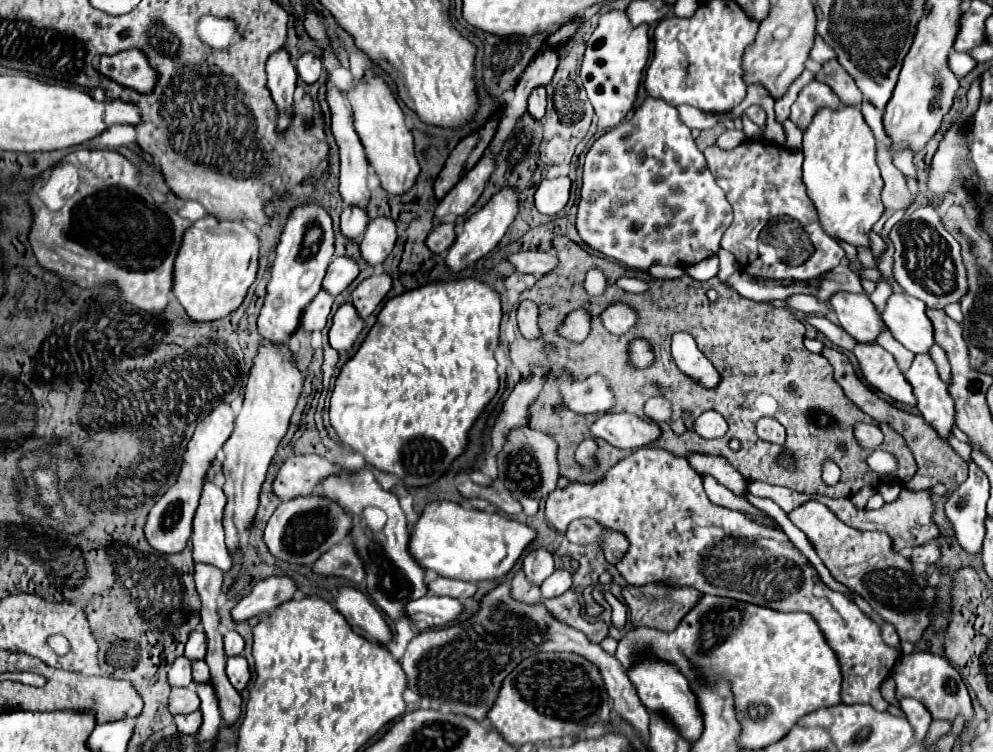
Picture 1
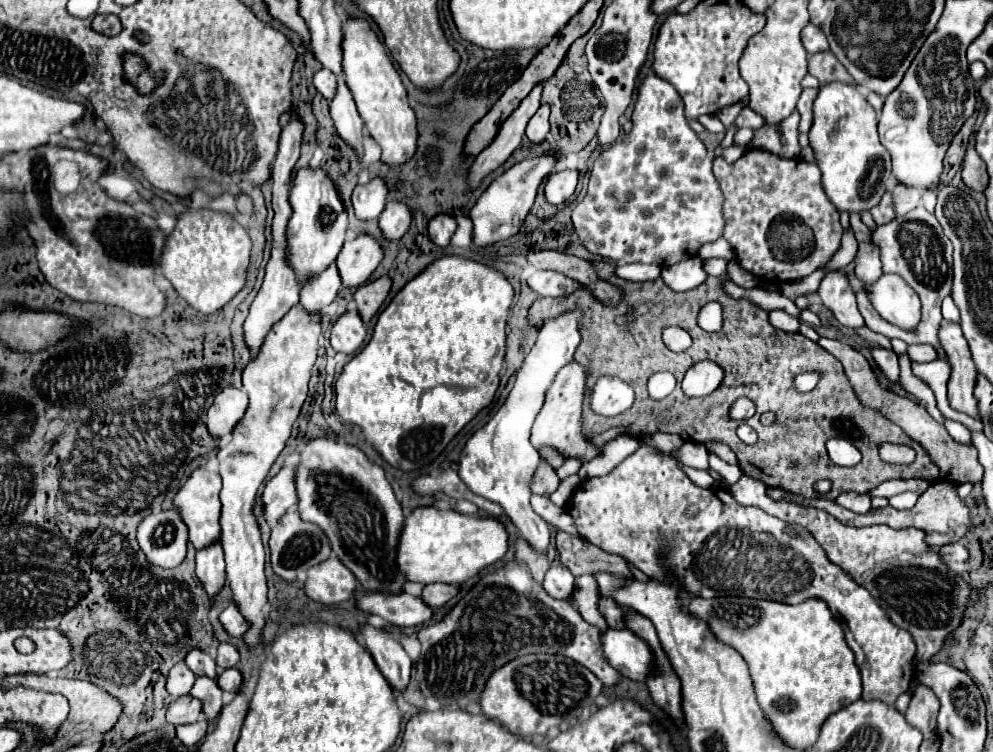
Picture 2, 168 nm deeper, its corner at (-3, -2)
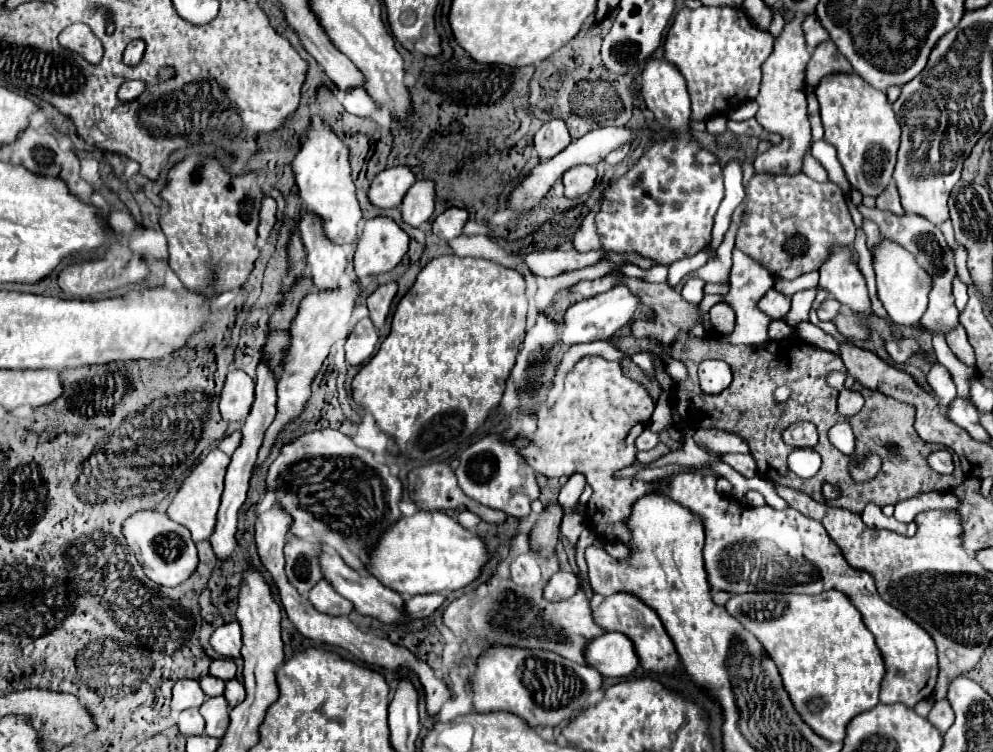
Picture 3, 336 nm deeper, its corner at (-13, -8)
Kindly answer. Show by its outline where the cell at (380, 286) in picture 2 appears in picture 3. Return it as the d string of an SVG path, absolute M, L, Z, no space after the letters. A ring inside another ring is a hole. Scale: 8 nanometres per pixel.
M389 282L389 284L379 286L379 288L367 298L369 316L371 316L371 320L373 320L373 324L375 324L377 328L383 326L395 294L397 294L397 284L395 284L395 282Z

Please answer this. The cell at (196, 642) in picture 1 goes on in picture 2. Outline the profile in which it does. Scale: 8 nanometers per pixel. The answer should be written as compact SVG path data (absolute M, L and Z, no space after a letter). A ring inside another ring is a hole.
M191 650L185 658L185 664L191 668L195 676L207 676L207 678L217 678L217 668L213 658L203 652L203 650Z

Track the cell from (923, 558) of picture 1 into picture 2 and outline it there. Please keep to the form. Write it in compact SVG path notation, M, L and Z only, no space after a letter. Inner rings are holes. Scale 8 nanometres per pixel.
M953 542L953 544L947 544L943 548L939 548L939 554L945 562L967 562L969 560L969 550L959 544L959 542Z

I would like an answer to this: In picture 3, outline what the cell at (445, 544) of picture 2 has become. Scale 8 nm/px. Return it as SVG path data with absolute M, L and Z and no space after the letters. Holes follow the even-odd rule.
M417 512L415 516L403 516L393 528L389 528L377 550L373 550L373 562L369 570L387 588L399 592L401 596L431 594L431 592L453 592L461 590L481 576L483 566L489 562L485 542L463 528L455 518L445 512Z

